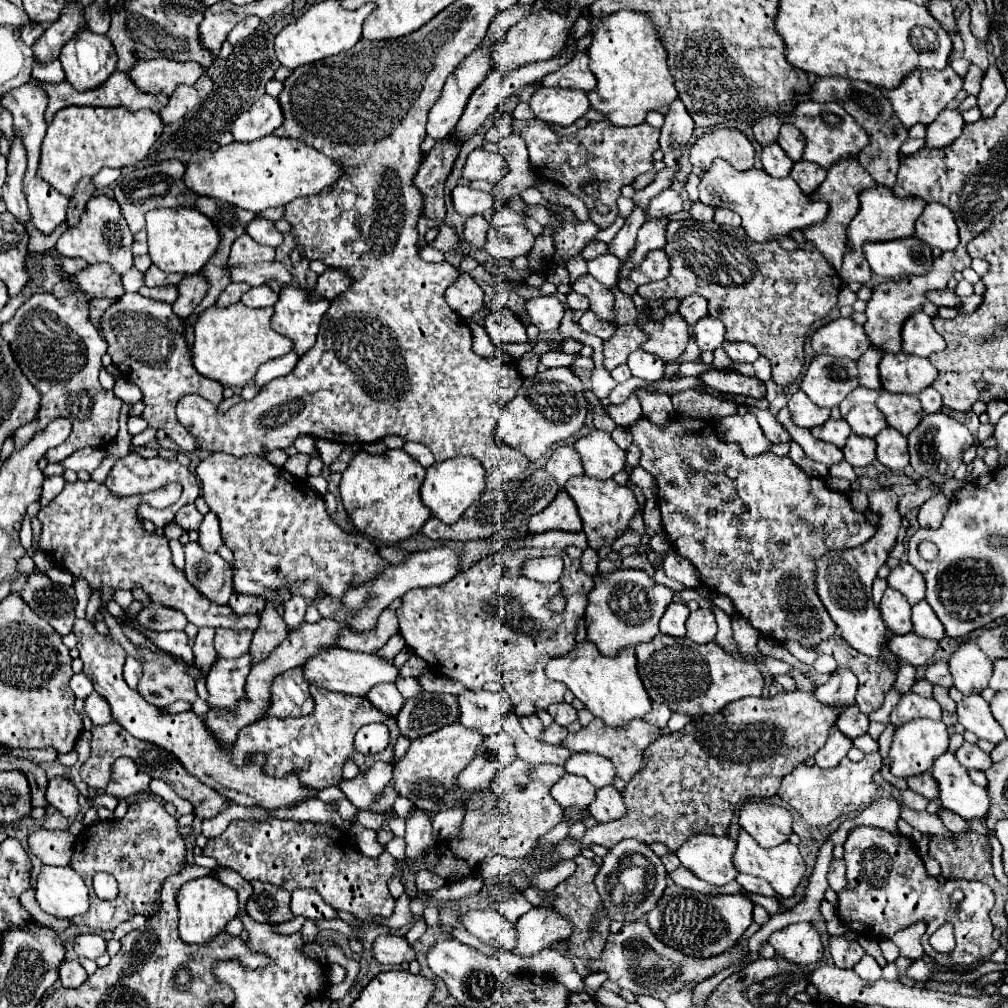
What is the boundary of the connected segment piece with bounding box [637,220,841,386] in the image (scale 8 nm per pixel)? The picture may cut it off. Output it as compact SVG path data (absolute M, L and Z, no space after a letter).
M673 220L667 226L667 246L665 254L671 262L671 272L661 282L651 282L639 286L637 292L645 300L683 300L687 294L701 294L709 300L709 312L713 318L721 320L727 328L725 338L729 342L747 342L759 350L773 366L773 382L779 386L789 386L803 370L803 344L805 336L815 320L827 316L835 304L841 290L841 278L835 268L817 250L783 250L777 240L759 244L753 242L743 228L719 228L715 222L697 220Z

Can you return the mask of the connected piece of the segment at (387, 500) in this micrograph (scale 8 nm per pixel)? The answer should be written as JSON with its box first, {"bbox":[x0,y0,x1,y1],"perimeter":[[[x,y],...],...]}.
{"bbox":[339,450,431,542],"perimeter":[[[361,450],[343,472],[339,490],[345,510],[359,532],[381,542],[403,542],[413,538],[431,516],[419,496],[423,480],[425,470],[403,450],[387,450],[383,456],[371,456]]]}

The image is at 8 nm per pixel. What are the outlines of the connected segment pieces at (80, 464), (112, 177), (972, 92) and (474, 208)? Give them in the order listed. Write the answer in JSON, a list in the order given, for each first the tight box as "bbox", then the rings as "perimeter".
[{"bbox":[61,448,105,474],"perimeter":[[[81,448],[79,452],[71,454],[67,460],[61,462],[63,468],[67,470],[87,470],[89,474],[101,464],[101,460],[105,458],[105,448]]]},{"bbox":[93,168,121,188],"perimeter":[[[103,168],[93,180],[95,180],[95,184],[97,184],[99,188],[105,188],[105,186],[109,186],[111,182],[115,182],[119,176],[121,176],[121,170],[117,170],[117,168]]]},{"bbox":[965,66,983,96],"perimeter":[[[969,66],[969,72],[965,76],[965,92],[967,96],[977,96],[981,90],[981,80],[983,80],[983,72],[977,66]]]},{"bbox":[451,186,493,218],"perimeter":[[[455,186],[451,196],[453,196],[455,210],[465,218],[469,218],[473,214],[485,214],[487,210],[493,208],[493,196],[491,194],[473,190],[469,186]]]}]

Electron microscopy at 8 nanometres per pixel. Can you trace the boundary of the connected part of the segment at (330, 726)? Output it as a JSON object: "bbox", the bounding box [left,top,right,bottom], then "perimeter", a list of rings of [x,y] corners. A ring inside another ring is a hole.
{"bbox":[231,684,397,790],"perimeter":[[[315,684],[311,686],[311,696],[315,698],[315,710],[307,716],[291,718],[291,720],[271,720],[271,716],[265,716],[245,726],[239,732],[239,738],[231,750],[233,764],[243,766],[255,754],[265,754],[263,772],[267,772],[267,776],[283,778],[293,772],[295,776],[299,776],[299,782],[303,784],[303,788],[323,790],[327,786],[335,786],[341,780],[341,768],[347,760],[353,760],[361,772],[371,768],[371,764],[377,760],[393,762],[393,746],[397,742],[397,720],[395,718],[377,710],[367,698],[327,692],[325,688],[317,688]],[[371,722],[387,724],[391,732],[391,740],[383,752],[367,756],[367,754],[355,752],[353,738],[361,726],[371,724]]]}

